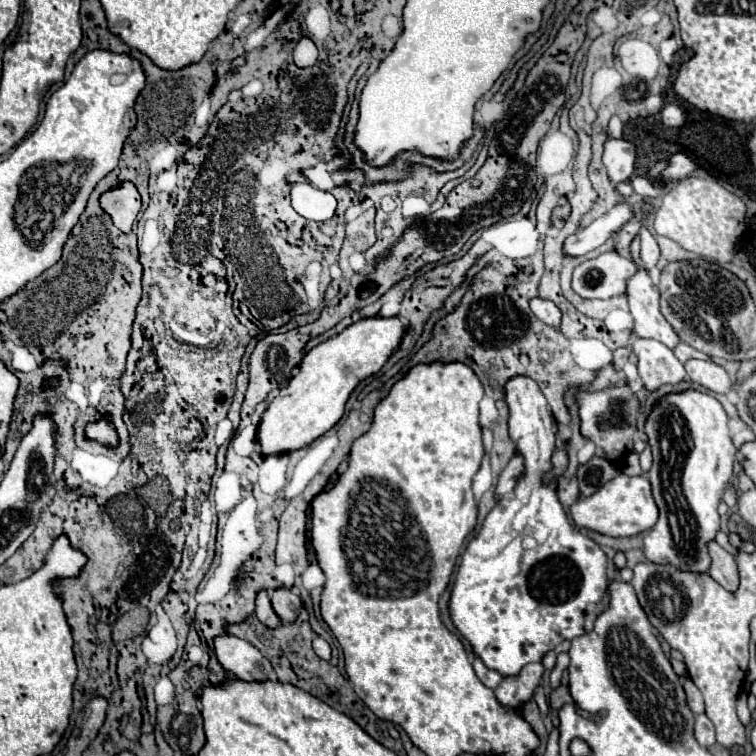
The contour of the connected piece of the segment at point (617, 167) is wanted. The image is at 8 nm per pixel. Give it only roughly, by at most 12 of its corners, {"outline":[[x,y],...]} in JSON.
{"outline":[[607,137],[603,163],[613,183],[631,179],[635,145]]}

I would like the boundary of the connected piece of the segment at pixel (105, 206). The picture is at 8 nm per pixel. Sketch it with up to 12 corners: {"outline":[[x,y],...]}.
{"outline":[[119,181],[99,205],[115,227],[129,233],[141,211],[131,181]]}

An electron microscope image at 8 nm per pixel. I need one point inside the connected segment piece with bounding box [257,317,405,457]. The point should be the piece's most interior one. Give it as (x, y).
(314, 400)

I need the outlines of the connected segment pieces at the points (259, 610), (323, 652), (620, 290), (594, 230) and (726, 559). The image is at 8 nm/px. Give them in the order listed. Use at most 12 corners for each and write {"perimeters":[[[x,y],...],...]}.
{"perimeters":[[[267,589],[255,597],[255,613],[267,627],[277,627],[281,619],[271,607]],[[323,637],[313,639],[315,653],[323,659],[331,659],[331,647]],[[607,251],[577,265],[571,285],[583,299],[625,293],[637,267]],[[629,203],[613,207],[563,243],[577,257],[597,249],[631,217]],[[715,541],[707,543],[709,575],[725,589],[739,585],[737,565]]]}

